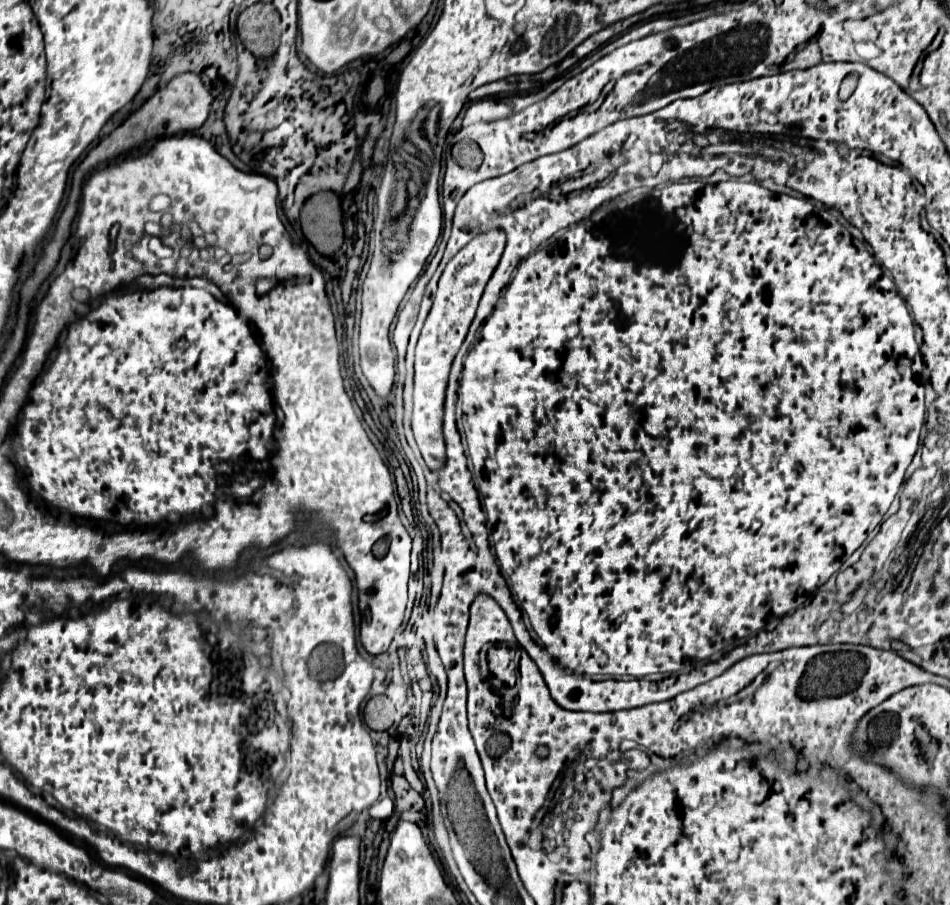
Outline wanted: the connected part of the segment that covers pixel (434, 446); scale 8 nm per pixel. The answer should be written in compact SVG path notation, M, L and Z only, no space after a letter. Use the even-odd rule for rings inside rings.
M501 228L489 230L485 234L475 236L467 246L463 246L453 260L445 266L439 290L433 300L433 308L425 320L423 332L415 350L415 390L413 390L413 434L415 442L431 470L443 464L445 456L445 440L443 440L443 396L447 388L447 376L455 354L459 352L467 330L475 318L475 310L479 306L481 294L495 272L501 254L505 250L505 232Z

